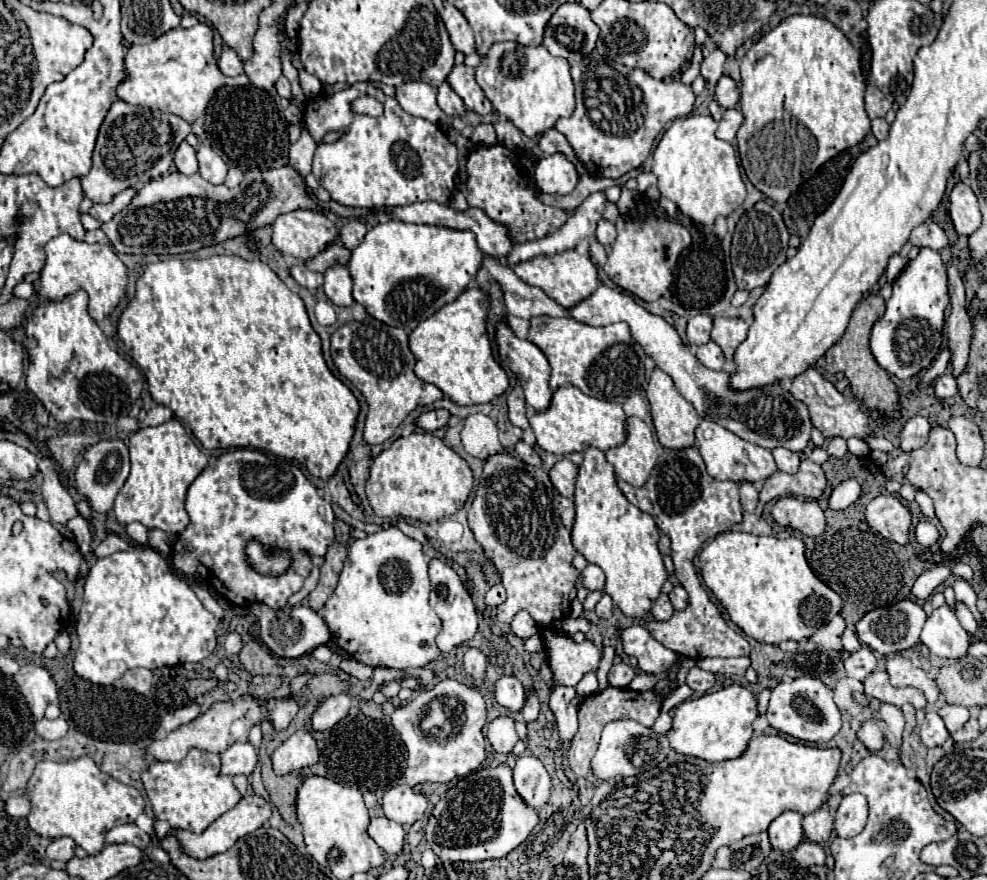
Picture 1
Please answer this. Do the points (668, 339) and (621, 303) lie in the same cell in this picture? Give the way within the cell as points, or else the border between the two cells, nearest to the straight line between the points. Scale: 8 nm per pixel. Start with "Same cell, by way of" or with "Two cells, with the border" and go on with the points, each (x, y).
Same cell, by way of (623, 313)

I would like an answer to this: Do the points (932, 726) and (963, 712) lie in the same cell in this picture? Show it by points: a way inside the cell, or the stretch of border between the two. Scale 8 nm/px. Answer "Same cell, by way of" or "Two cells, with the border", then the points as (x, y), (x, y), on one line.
Two cells, with the border (937, 710), (937, 713), (943, 718), (943, 721), (945, 722), (947, 729), (950, 731), (950, 734)

